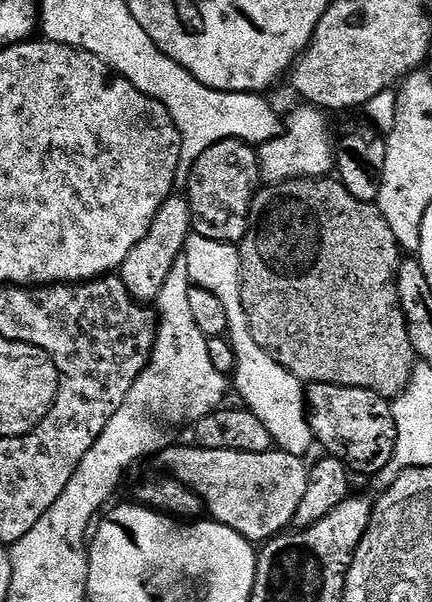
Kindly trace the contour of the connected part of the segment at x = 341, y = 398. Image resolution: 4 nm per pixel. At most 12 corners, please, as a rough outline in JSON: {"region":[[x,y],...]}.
{"region":[[310,384],[314,441],[350,473],[391,462],[392,403],[355,386]]}

